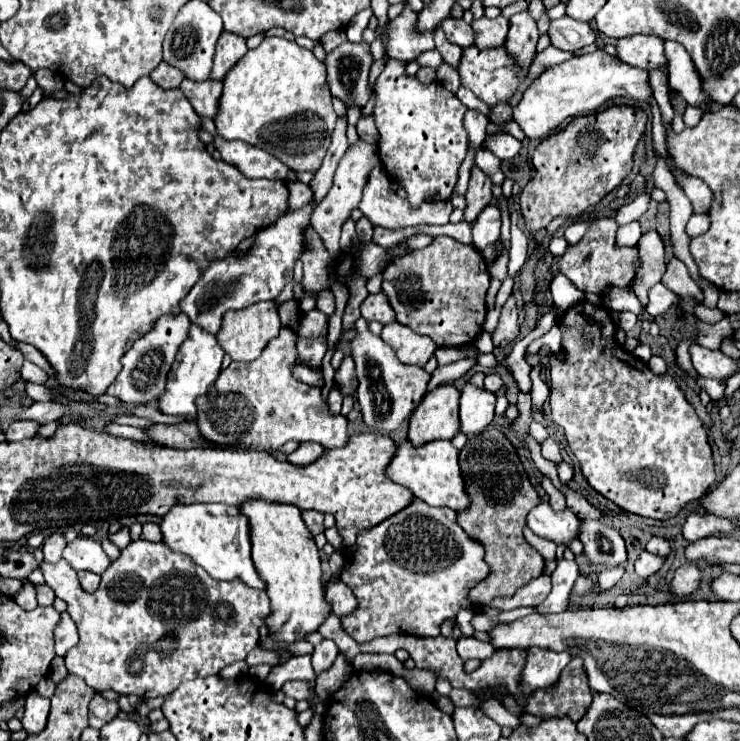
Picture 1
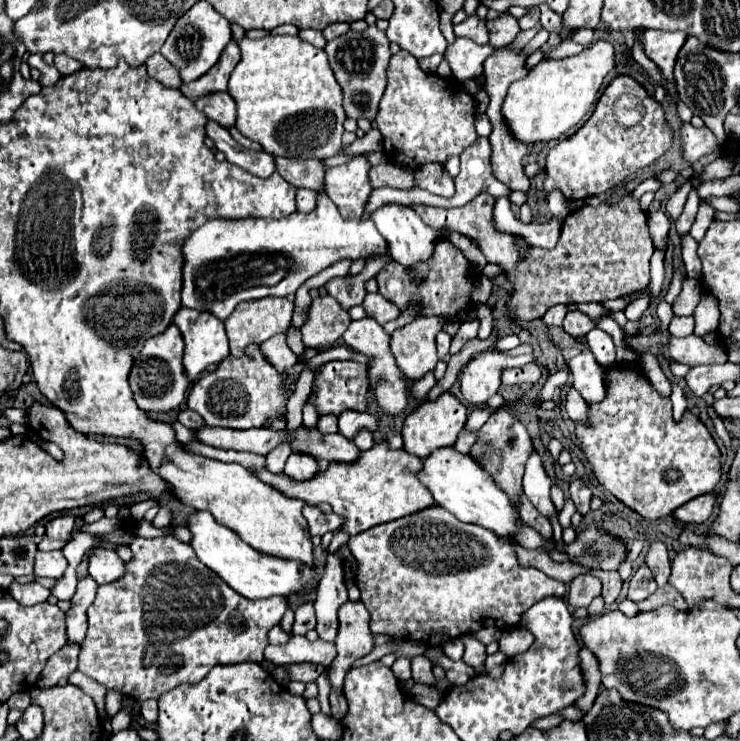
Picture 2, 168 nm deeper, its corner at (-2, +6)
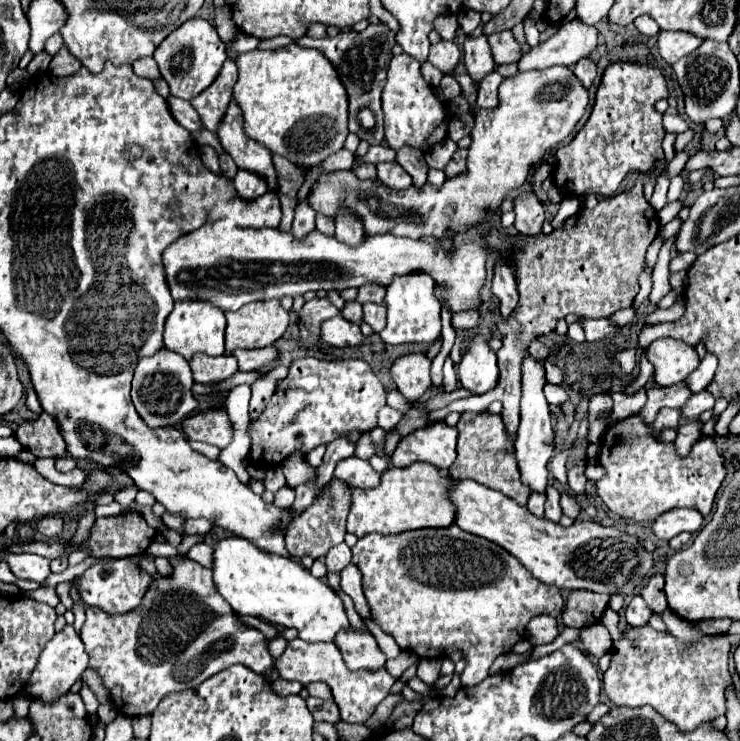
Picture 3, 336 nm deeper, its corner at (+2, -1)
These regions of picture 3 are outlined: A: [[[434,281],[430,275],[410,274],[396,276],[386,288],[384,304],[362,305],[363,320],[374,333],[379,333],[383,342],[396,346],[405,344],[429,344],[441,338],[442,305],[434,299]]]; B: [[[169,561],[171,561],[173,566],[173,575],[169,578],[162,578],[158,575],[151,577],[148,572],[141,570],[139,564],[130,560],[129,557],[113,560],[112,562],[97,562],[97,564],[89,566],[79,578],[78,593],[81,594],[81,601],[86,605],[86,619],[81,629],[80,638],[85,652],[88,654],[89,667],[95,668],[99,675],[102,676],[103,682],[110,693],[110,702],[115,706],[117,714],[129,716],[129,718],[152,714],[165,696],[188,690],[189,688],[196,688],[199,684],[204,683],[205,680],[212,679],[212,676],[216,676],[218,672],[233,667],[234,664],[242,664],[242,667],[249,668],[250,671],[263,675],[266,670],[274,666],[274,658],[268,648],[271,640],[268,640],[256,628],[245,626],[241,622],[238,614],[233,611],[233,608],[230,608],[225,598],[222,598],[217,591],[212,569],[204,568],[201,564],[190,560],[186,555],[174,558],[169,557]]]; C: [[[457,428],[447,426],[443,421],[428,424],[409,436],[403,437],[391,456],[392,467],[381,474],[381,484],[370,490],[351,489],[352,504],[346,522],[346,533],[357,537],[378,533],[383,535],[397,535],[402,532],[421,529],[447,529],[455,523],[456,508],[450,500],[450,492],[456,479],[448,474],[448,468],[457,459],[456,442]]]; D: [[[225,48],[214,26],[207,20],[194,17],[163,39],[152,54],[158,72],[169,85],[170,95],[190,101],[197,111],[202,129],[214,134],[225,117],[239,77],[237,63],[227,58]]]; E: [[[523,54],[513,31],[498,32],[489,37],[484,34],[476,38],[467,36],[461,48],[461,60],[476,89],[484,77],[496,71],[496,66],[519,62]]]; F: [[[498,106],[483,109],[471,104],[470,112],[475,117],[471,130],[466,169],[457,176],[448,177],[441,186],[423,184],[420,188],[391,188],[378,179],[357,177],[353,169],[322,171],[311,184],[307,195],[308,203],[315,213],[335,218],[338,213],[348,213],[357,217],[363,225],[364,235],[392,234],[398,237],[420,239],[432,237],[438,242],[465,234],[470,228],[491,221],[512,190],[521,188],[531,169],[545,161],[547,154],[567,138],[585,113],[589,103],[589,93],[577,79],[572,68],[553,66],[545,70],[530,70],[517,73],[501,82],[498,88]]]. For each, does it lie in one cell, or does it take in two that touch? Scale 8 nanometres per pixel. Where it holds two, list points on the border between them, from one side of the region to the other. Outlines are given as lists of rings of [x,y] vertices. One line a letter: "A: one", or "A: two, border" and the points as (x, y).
A: two, border (385, 304), (385, 324), (380, 333)
B: two, border (154, 577), (136, 607), (127, 614), (108, 615), (93, 606), (86, 607)
C: two, border (392, 467), (405, 467), (413, 462), (425, 461), (447, 471)
D: two, border (228, 59), (222, 64), (219, 73), (210, 85), (189, 100)
E: two, border (488, 37), (488, 45), (496, 65)
F: one

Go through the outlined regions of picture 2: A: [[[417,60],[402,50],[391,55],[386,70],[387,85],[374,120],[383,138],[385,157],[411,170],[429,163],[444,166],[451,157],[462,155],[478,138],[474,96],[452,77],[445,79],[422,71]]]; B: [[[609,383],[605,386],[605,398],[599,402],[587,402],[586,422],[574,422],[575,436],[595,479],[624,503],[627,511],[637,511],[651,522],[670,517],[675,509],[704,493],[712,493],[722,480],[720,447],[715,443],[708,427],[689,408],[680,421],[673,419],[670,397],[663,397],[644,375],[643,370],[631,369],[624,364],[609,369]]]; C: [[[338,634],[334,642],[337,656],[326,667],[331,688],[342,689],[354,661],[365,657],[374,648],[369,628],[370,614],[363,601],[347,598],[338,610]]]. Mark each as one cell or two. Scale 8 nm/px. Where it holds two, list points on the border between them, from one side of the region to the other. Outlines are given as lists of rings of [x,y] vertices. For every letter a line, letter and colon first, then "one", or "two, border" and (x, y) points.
A: one
B: one
C: one

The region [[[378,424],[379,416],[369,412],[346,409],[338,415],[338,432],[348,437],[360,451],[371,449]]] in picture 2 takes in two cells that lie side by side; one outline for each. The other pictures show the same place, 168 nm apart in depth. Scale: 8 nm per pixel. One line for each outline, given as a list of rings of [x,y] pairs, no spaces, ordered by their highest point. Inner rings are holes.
[[[346,409],[338,415],[338,432],[340,435],[348,437],[349,440],[353,439],[360,427],[367,427],[374,432],[378,424],[379,416],[369,412]]]
[[[360,427],[358,433],[354,435],[351,441],[360,449],[360,451],[371,449],[371,446],[374,444],[373,432],[370,431],[370,429],[367,429],[367,427]]]

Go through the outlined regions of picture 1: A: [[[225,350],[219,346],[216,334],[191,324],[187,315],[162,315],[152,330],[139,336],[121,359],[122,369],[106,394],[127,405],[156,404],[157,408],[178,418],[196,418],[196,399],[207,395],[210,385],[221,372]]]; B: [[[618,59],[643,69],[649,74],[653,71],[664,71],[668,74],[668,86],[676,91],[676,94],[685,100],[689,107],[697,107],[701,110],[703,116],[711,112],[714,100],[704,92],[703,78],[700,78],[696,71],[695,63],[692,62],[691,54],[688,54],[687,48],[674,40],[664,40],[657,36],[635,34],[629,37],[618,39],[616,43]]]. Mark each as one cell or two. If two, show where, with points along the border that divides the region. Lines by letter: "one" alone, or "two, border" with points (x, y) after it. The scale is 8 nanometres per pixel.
A: two, border (192, 324), (188, 329), (187, 336), (176, 350), (166, 376), (163, 392), (155, 403)
B: two, border (664, 40), (663, 54), (667, 61), (667, 72)

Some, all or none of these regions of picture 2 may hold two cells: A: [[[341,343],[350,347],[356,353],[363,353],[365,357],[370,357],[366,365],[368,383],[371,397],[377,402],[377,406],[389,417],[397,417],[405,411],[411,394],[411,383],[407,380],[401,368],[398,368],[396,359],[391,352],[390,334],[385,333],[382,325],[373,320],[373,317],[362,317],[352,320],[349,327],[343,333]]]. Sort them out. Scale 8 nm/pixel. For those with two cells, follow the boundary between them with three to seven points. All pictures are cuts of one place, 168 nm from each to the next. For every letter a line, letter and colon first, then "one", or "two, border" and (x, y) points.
A: one

